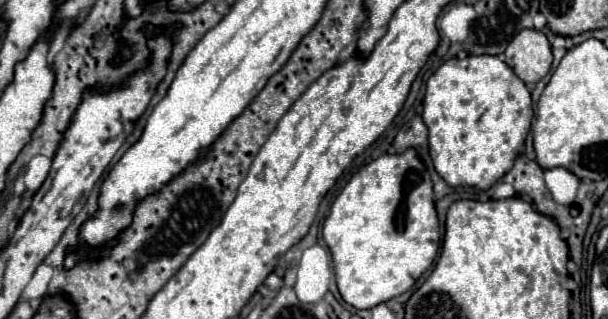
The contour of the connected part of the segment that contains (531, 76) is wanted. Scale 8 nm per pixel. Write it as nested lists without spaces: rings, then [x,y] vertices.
[[[520,31],[504,51],[504,61],[524,83],[538,83],[552,65],[550,43],[542,31]]]

